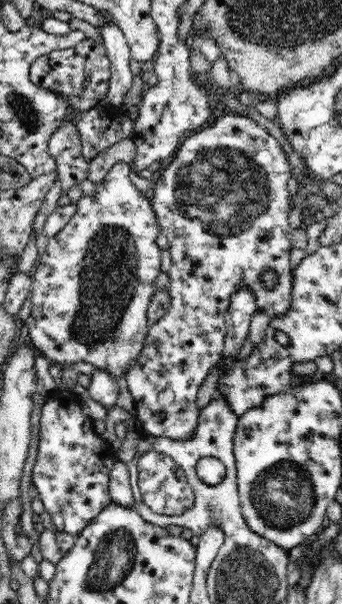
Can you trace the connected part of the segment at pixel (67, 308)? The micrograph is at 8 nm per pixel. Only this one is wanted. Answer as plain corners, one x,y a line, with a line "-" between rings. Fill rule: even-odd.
117,162
111,170
105,175
101,182
96,183
96,191
91,196
82,196
77,202
77,210
71,217
71,220
48,241
45,253
38,258
35,272
32,276
32,289
30,294
32,309
30,316
26,320
28,326
28,335
31,338
31,346
42,354
43,357
49,358
55,365
71,366
78,362
92,364
95,368
105,370
105,373
117,379
121,387
124,386
128,370
131,369
138,357
142,354
145,338
149,332
149,321
147,320
147,308
149,302
155,294
155,280
161,274
161,261
164,255
163,250
157,245
157,236
161,232
161,227
155,211
151,206
150,198
141,193
133,182
129,179
130,165
126,162

